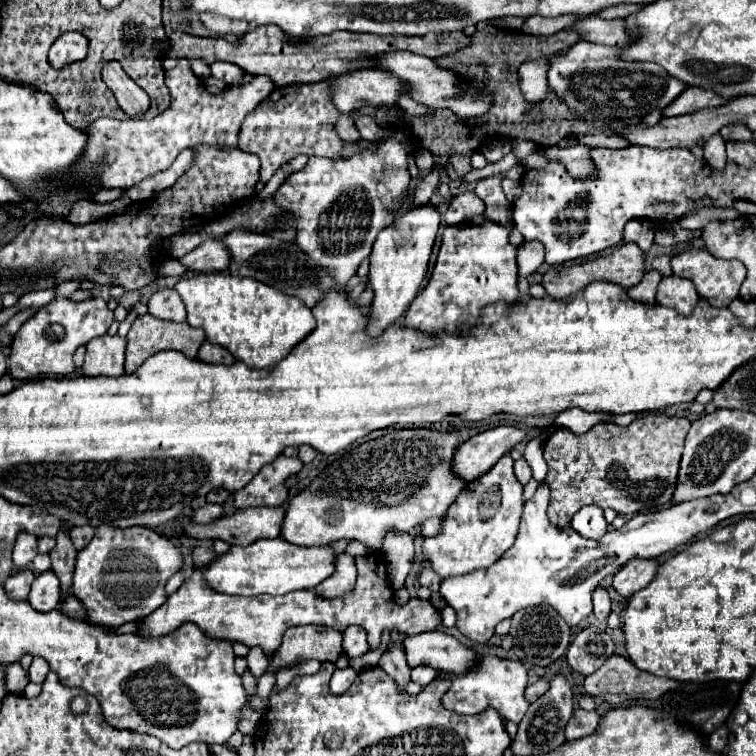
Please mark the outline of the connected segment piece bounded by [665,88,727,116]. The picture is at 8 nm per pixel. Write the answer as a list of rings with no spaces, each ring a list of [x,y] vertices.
[[[687,88],[687,92],[683,92],[683,96],[679,96],[679,100],[675,100],[675,104],[669,104],[665,108],[665,116],[679,116],[679,114],[693,114],[701,108],[709,108],[709,106],[723,106],[727,104],[725,98],[721,98],[719,94],[711,92],[711,90],[703,90],[703,88]]]

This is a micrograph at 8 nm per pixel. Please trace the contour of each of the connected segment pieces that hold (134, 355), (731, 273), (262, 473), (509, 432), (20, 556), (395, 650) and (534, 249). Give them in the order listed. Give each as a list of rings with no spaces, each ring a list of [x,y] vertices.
[[[151,314],[145,316],[137,316],[129,334],[127,334],[127,350],[125,350],[125,372],[133,374],[149,356],[163,352],[163,350],[179,350],[183,352],[187,358],[197,358],[197,350],[199,346],[205,342],[205,332],[199,328],[191,328],[187,322],[169,322],[169,320],[161,320],[155,318]]]
[[[691,248],[687,252],[681,252],[681,254],[673,256],[671,258],[671,268],[673,268],[675,276],[689,278],[695,284],[699,296],[705,298],[715,308],[727,308],[739,296],[741,282],[745,280],[745,266],[741,262],[715,258],[707,252],[707,248]]]
[[[279,454],[273,462],[265,464],[245,488],[233,492],[235,508],[283,506],[289,496],[285,482],[289,476],[299,474],[301,468],[303,462],[299,458],[287,458]]]
[[[497,426],[459,444],[453,454],[451,470],[457,478],[469,482],[491,470],[497,460],[527,438],[527,432],[515,426]]]
[[[21,532],[17,536],[15,542],[15,550],[13,550],[13,562],[17,568],[25,568],[33,562],[33,558],[37,556],[37,536],[29,534],[29,532]]]
[[[395,642],[391,644],[383,656],[379,658],[379,668],[383,668],[393,680],[397,680],[399,684],[399,690],[405,692],[405,684],[409,682],[409,664],[407,664],[407,658],[405,658],[405,650],[403,650],[403,644],[401,642]]]
[[[523,242],[519,256],[517,256],[517,264],[519,264],[519,276],[533,274],[543,264],[543,244]]]

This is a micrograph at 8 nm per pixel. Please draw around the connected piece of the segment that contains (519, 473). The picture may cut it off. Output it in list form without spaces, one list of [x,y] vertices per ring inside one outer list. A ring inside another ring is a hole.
[[[525,458],[515,460],[515,476],[517,476],[517,480],[521,484],[527,484],[531,480],[531,468],[529,468],[529,464],[527,464]]]

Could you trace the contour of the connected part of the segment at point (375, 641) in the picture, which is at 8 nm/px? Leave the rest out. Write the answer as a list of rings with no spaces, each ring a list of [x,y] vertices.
[[[197,546],[193,550],[193,564],[195,572],[191,578],[185,580],[185,584],[169,596],[169,600],[157,608],[153,614],[145,616],[139,624],[137,636],[141,638],[151,638],[151,636],[165,636],[173,630],[177,630],[185,622],[197,624],[205,636],[211,636],[213,640],[225,640],[225,642],[241,642],[247,648],[261,648],[267,656],[273,656],[275,650],[279,648],[281,636],[287,628],[291,626],[303,626],[303,624],[315,624],[315,626],[331,626],[335,630],[345,630],[351,624],[357,624],[367,630],[369,634],[369,646],[371,650],[379,648],[381,644],[381,632],[385,628],[389,630],[399,630],[405,632],[407,636],[421,634],[425,630],[435,630],[441,624],[439,610],[433,608],[429,600],[419,600],[413,598],[405,606],[395,604],[393,600],[393,588],[387,584],[387,570],[377,554],[369,556],[359,556],[357,560],[357,582],[355,588],[343,596],[329,598],[329,604],[323,604],[323,598],[317,596],[315,592],[299,590],[299,592],[289,592],[283,596],[229,596],[215,592],[203,578],[201,566],[211,562],[211,556],[217,552],[213,548]]]

